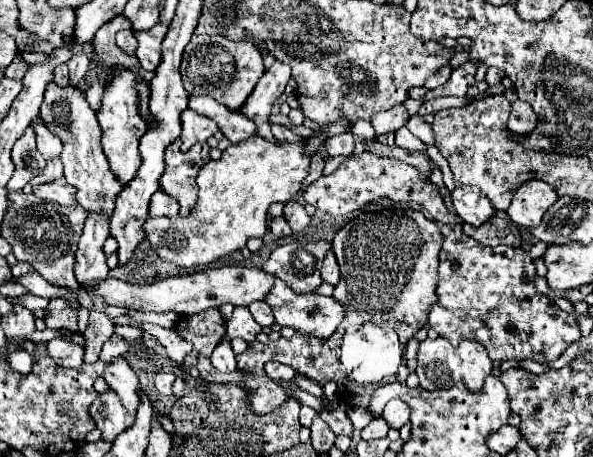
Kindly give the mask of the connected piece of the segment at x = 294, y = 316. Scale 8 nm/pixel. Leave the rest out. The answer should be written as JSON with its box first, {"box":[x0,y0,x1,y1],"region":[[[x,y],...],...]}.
{"box":[263,278,343,340],"region":[[[275,278],[275,284],[273,288],[269,290],[267,298],[263,300],[267,302],[271,308],[273,308],[273,316],[275,316],[275,322],[281,324],[281,326],[291,326],[299,332],[305,332],[305,334],[313,334],[317,336],[319,340],[325,340],[329,338],[337,324],[343,320],[343,306],[333,298],[333,296],[319,296],[315,292],[309,292],[309,294],[297,294],[293,292],[285,282],[281,282],[279,278]]]}

